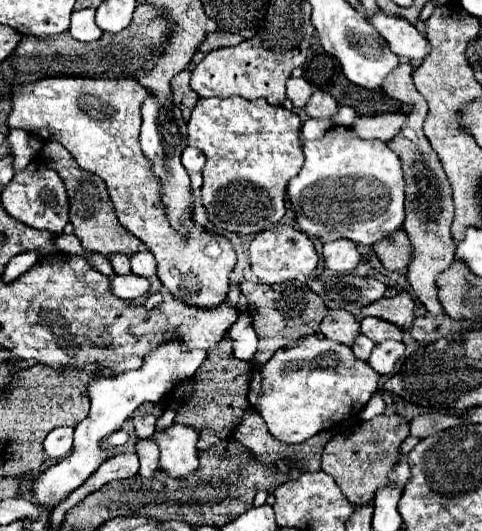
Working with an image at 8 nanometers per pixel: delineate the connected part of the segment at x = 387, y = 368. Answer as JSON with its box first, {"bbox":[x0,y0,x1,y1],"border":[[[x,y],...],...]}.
{"bbox":[369,340,405,374],"border":[[[383,340],[379,344],[375,344],[371,356],[369,356],[369,364],[373,370],[377,370],[379,374],[389,374],[395,366],[395,362],[403,356],[405,352],[405,344],[397,342],[397,340]]]}

